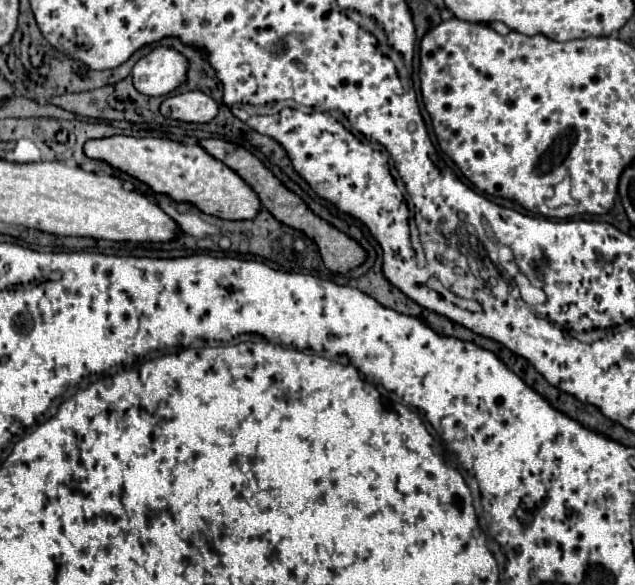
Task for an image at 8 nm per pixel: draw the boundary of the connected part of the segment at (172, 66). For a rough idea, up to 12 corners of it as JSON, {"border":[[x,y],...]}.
{"border":[[156,47],[132,69],[134,87],[164,97],[186,83],[188,59]]}

